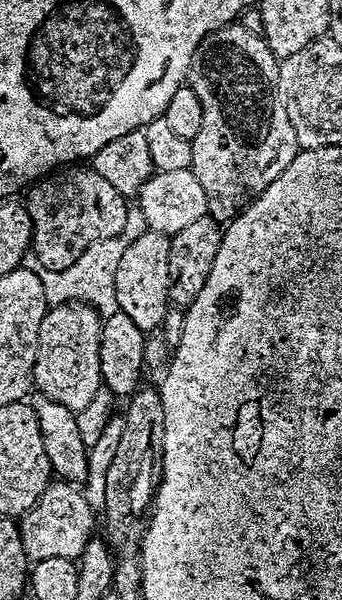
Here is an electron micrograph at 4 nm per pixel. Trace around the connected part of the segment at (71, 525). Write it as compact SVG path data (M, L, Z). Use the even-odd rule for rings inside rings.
M54 482L38 495L36 504L25 511L19 520L19 535L26 557L36 562L43 558L67 558L76 561L83 546L94 535L94 509L72 483Z

